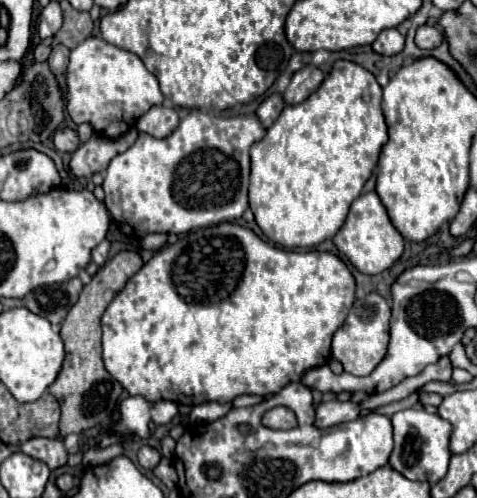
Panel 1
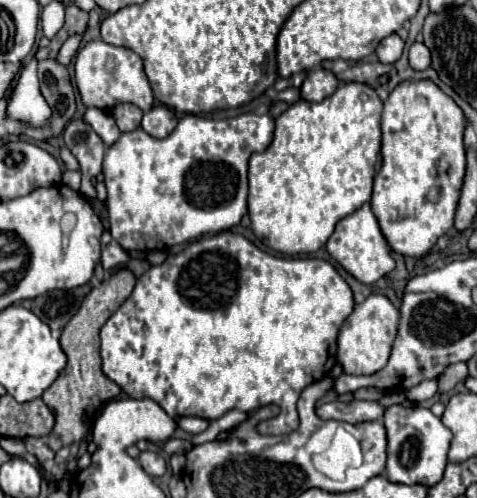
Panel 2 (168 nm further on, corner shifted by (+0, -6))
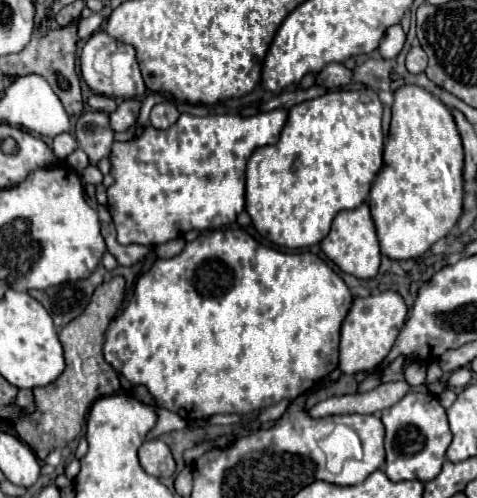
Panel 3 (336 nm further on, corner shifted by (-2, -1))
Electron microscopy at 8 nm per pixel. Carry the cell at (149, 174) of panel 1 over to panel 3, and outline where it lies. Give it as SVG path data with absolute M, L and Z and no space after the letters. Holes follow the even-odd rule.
M279 108L265 114L255 114L251 118L241 116L191 116L181 114L179 120L167 130L157 130L147 126L139 138L129 142L113 142L111 174L115 184L107 188L109 212L117 226L119 244L143 244L157 246L167 240L179 238L189 230L209 230L233 224L237 214L245 210L245 164L249 156L267 144L277 142L281 128L287 122L287 110Z

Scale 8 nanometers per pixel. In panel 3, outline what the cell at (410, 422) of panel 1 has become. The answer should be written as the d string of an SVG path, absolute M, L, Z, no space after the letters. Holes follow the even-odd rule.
M409 392L397 404L381 412L381 422L385 426L385 474L393 482L429 482L441 472L445 452L451 444L451 430L447 424L447 414L437 396L429 392Z

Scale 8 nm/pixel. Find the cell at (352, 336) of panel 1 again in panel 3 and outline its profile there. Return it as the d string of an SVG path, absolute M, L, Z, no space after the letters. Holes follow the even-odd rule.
M387 290L381 294L373 294L367 298L355 298L353 306L341 326L341 358L339 358L339 370L343 374L357 374L377 368L387 354L391 352L397 334L401 332L405 320L407 320L407 304L401 298L399 292Z

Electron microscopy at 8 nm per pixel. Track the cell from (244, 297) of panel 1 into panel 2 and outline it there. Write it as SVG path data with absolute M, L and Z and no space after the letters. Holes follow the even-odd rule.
M233 231L205 235L197 241L191 241L181 253L169 255L161 265L153 265L147 273L143 273L137 279L137 285L135 285L133 293L129 295L129 299L107 319L107 323L101 329L103 373L111 381L115 381L129 397L155 399L165 409L165 413L171 417L195 415L195 417L213 421L213 419L219 419L229 409L253 411L263 405L275 403L281 407L281 413L289 415L289 429L295 431L299 427L299 417L297 417L297 409L295 409L299 393L313 381L321 381L335 365L337 335L339 335L343 321L351 315L351 311L353 311L351 287L345 283L345 279L337 273L337 269L329 261L313 257L293 258L271 255L271 253L261 251L251 241L247 241L243 235L233 233Z

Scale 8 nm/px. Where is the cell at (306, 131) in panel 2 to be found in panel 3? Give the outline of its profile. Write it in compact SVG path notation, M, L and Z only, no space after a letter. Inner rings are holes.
M371 88L327 92L325 96L293 106L279 142L255 150L247 162L245 210L249 212L255 230L277 246L305 248L319 244L329 234L337 212L353 210L363 204L375 176L383 168L381 114L383 104Z

